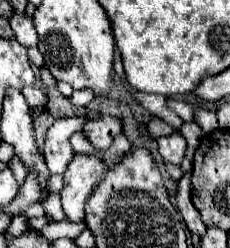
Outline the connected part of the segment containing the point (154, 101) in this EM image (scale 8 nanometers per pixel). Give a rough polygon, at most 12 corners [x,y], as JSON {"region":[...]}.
{"region":[[134,92],[134,98],[172,128],[182,126],[166,98],[160,94]]}

